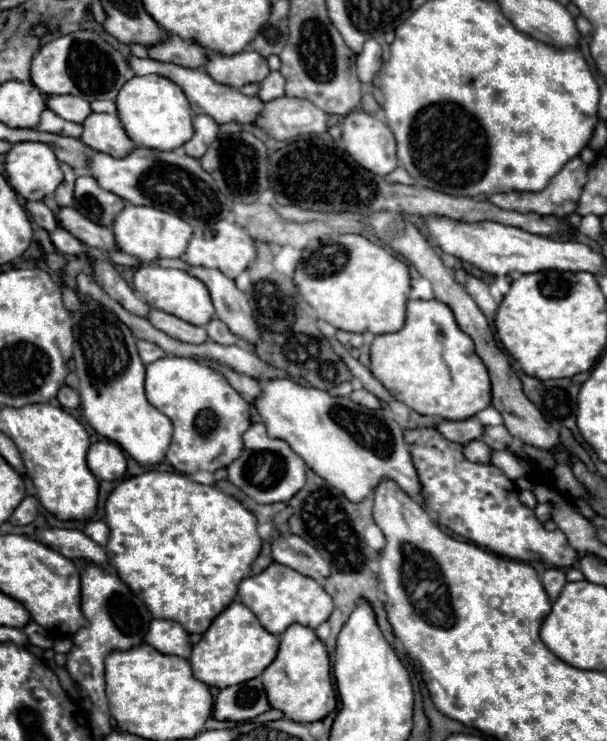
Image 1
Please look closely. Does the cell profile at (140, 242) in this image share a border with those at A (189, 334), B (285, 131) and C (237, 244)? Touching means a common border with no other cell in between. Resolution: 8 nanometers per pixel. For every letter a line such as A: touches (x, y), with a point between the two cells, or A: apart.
A: apart
B: apart
C: touches (187, 243)

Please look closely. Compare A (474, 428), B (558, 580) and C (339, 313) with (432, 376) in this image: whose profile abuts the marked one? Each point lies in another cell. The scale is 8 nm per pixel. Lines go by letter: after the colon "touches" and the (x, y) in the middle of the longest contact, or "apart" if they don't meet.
A: touches (464, 418)
B: apart
C: touches (396, 330)

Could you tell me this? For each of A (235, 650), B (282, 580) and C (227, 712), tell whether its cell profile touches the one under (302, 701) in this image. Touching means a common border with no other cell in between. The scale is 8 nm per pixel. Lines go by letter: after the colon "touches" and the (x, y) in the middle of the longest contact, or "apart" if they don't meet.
A: touches (274, 658)
B: touches (299, 624)
C: touches (265, 691)

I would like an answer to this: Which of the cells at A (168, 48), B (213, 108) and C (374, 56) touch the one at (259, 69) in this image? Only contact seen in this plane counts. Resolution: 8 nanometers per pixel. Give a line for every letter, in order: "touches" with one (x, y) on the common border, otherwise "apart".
A: touches (207, 60)
B: touches (220, 82)
C: apart

